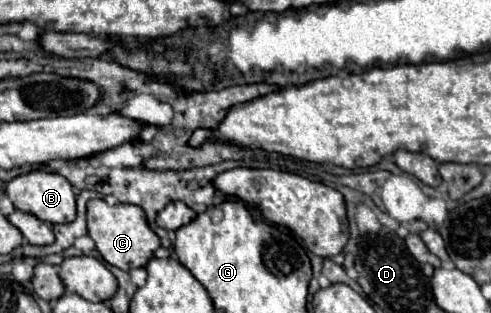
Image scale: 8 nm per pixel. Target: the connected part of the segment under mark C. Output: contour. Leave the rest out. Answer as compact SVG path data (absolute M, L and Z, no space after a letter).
M89 200L87 204L87 228L89 236L95 240L97 250L101 256L111 264L121 270L131 270L133 266L145 266L155 250L161 246L157 234L149 228L147 218L141 208L135 204L115 204L109 206L105 200Z

